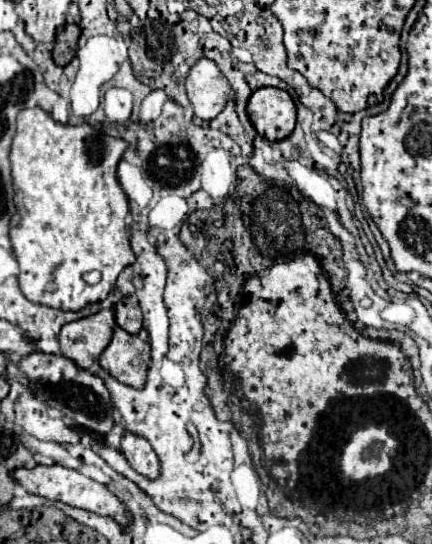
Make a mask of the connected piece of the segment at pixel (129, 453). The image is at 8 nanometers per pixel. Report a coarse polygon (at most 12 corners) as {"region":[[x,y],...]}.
{"region":[[123,435],[125,459],[147,479],[159,477],[159,457],[145,437]]}

